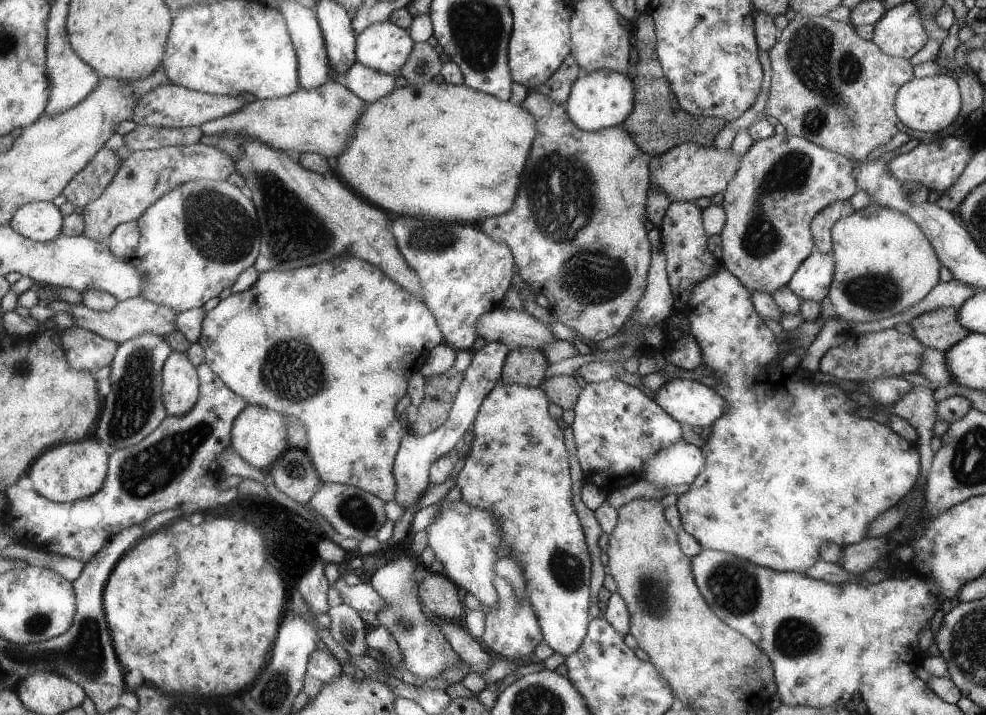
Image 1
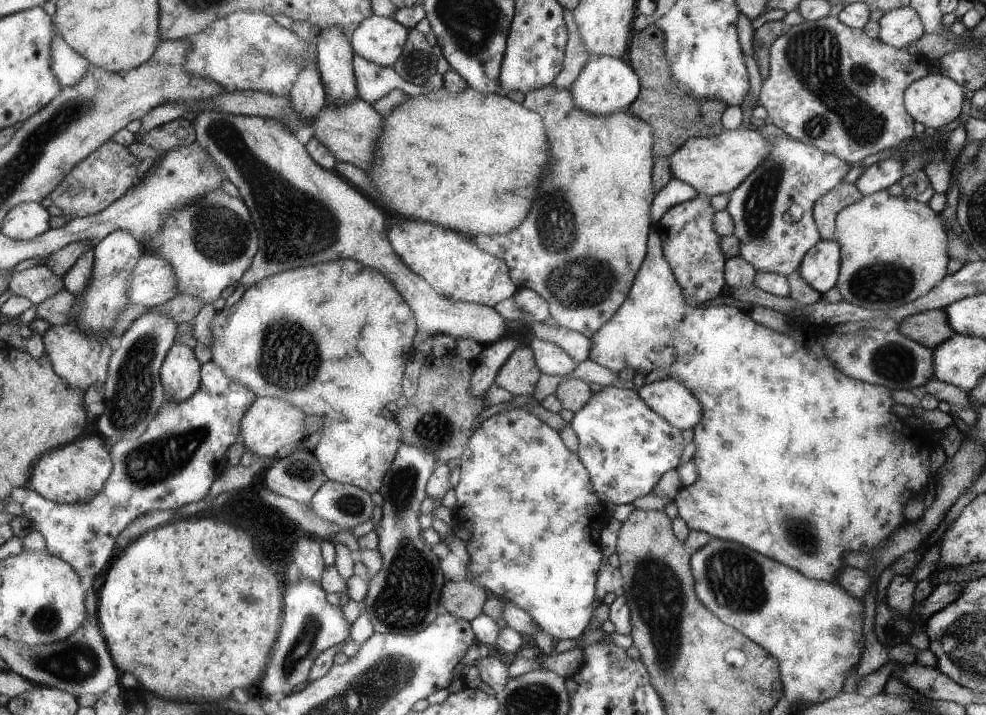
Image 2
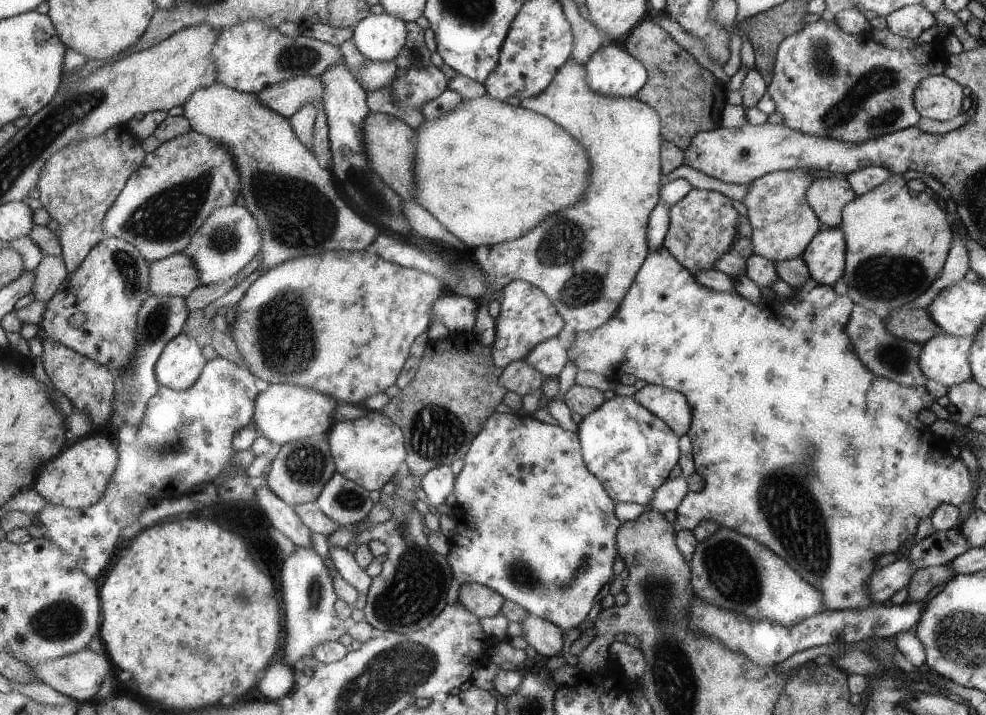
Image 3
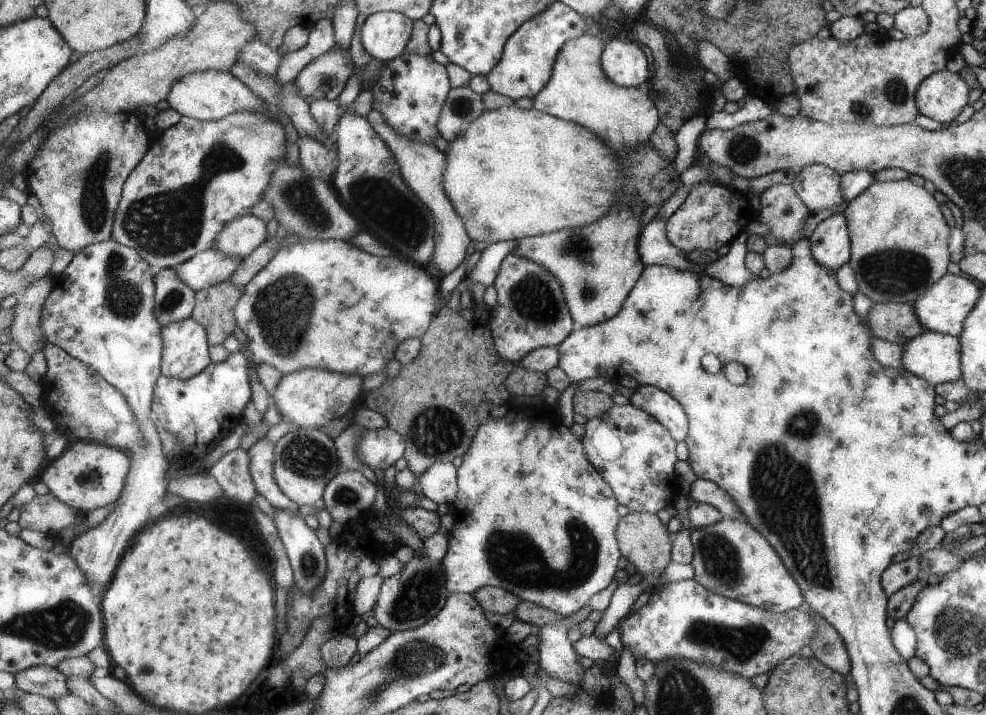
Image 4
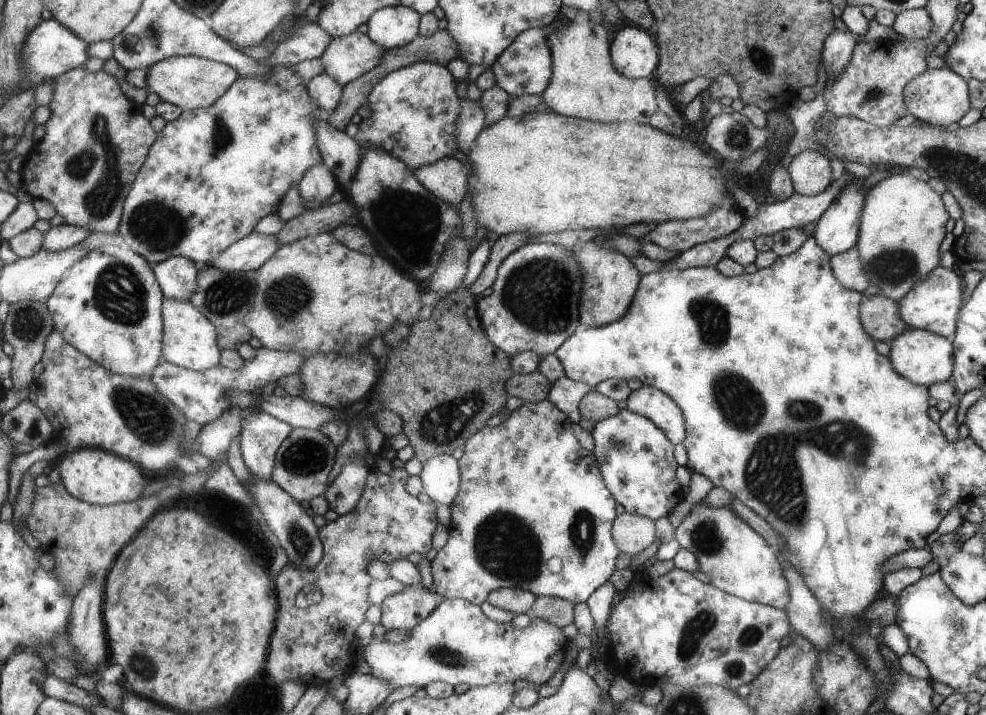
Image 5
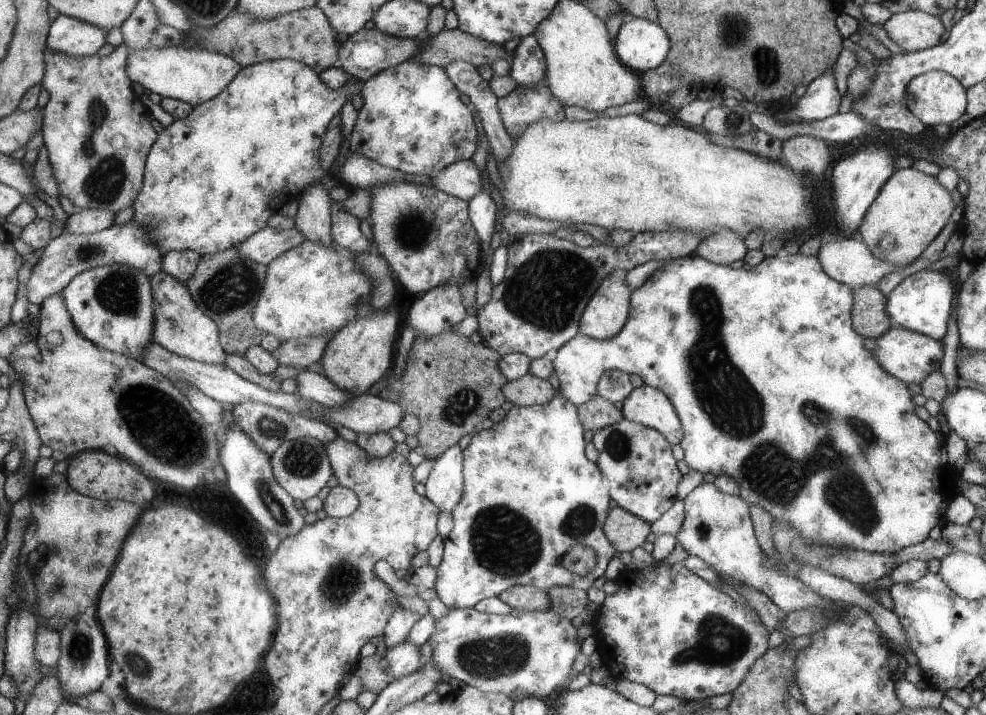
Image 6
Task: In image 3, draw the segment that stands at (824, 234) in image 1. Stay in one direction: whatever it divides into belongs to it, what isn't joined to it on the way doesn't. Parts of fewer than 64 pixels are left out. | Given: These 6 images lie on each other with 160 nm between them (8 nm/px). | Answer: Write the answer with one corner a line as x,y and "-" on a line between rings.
827,175
826,178
813,180
806,192
806,201
818,215
821,227
839,227
842,222
842,210
856,197
850,183
843,175

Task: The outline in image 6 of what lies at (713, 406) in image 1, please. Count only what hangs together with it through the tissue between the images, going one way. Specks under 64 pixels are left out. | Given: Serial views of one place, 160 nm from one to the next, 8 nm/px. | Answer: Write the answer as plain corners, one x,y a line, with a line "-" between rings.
646,385
632,388
621,404
625,419
657,430
670,445
678,445
682,441
682,424
678,414
670,400
658,389

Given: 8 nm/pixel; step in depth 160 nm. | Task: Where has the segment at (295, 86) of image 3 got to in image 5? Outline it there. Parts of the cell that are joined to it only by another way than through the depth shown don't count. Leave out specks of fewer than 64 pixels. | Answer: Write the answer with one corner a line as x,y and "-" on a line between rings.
355,31
334,37
321,56
323,73
330,74
345,86
381,64
386,52
386,48
367,33

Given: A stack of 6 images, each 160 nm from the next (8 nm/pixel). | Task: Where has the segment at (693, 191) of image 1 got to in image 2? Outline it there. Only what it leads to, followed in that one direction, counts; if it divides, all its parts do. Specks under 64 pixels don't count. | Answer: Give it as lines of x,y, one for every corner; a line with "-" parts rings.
722,129
720,133
708,137
691,137
687,139
673,154
670,154
668,163
672,177
686,182
695,189
696,194
711,197
722,192
731,192
750,176
762,164
762,160
770,153
770,146
765,134
753,129

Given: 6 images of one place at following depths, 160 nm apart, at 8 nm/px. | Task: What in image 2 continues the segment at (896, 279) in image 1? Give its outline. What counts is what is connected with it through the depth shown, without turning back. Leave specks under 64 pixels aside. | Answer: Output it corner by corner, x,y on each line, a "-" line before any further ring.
881,189
880,191
872,192
868,195
863,195
858,201
855,201
852,205
847,205
845,209
841,210
837,216
837,220
834,222
835,232
837,236
835,240
841,247
841,268
838,272
837,290
839,290
843,301
849,304
874,310
874,311
886,311
894,309
899,305
914,301
916,298
922,297
928,290
934,288
939,281
942,280
945,274
945,266
949,262
949,239
947,238
946,229
944,224
939,222
937,213
931,210
928,203
918,203
915,200
908,199
907,197
893,197

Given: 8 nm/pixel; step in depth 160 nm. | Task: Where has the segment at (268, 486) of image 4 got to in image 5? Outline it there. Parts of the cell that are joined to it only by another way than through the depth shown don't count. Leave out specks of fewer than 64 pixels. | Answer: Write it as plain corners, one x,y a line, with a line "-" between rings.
265,411
251,413
242,422
241,452
246,466
257,478
271,479
279,448
294,429

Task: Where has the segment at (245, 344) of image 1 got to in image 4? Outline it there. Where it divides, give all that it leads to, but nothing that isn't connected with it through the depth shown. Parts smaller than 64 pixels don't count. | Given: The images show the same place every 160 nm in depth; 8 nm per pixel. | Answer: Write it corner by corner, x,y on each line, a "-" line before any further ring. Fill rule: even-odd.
327,239
299,241
281,248
275,255
275,258
267,266
264,266
263,270
260,270
257,276
244,287
245,292
235,307
235,316
240,328
240,334
247,343
247,348
254,352
255,363
267,363
287,375
294,373
296,370
315,367
333,370
336,373
353,373
364,378
364,376
381,372
383,368
386,368
385,366
387,366
389,358
393,356
395,359
394,354
400,342
413,337
421,339
427,330
430,329
430,322
436,315
435,298
437,298
437,292
439,292
439,281
436,280
435,282
435,278
429,276
423,266
400,257
398,254
395,254
395,256
391,255
390,257
380,257
379,255
372,255
367,251
361,250
358,246
353,246
347,241
-
391,426
384,429
366,430
360,440
359,454
374,472
385,470
405,457
406,440

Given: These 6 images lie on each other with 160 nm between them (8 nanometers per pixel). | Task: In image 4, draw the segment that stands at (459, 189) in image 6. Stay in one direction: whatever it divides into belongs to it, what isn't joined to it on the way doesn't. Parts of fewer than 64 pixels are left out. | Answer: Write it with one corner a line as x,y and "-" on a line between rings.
372,108
365,116
369,124
383,137
390,146
397,162
402,168
404,181
415,191
415,194
431,209
436,222
436,249
432,262
434,266
445,276
451,274
455,268
463,264
467,258
467,250
471,246
470,234
466,229
464,220
459,216
455,205
452,205
449,195
444,187
444,174
448,163
447,154
438,150
435,145
411,141
391,126
386,116
377,109

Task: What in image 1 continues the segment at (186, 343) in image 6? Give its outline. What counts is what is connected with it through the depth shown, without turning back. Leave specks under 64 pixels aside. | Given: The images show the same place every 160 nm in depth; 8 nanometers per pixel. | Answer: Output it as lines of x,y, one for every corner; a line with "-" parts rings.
173,350
163,367
163,400
169,415
184,417
200,397
198,366
187,353

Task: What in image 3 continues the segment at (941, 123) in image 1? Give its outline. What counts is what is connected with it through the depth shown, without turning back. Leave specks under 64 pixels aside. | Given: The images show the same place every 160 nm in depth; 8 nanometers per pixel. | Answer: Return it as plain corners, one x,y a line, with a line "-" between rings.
931,75
918,82
914,90
914,106
920,117
946,121
961,112
961,85
945,75

